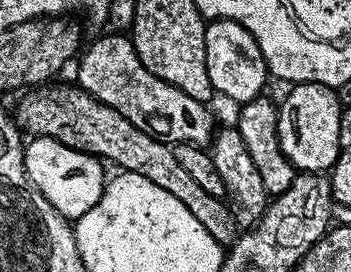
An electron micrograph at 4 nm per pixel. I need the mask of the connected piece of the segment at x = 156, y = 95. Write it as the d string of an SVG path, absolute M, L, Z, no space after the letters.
M110 34L93 40L91 44L88 42L82 48L77 59L78 86L97 101L109 105L109 109L117 109L121 117L133 121L133 125L137 125L142 133L147 133L161 143L195 143L198 147L206 148L217 130L217 124L211 120L212 108L208 104L193 101L193 97L169 85L169 81L161 81L161 77L149 73L141 57L137 57L135 42L130 34Z

